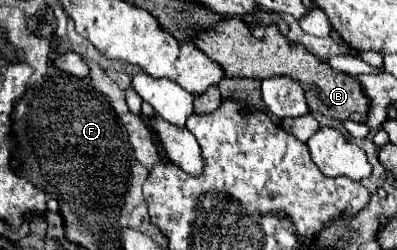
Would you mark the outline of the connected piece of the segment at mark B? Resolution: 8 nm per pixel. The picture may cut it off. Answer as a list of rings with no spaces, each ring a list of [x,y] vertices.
[[[227,18],[223,20],[223,24],[217,24],[215,28],[211,28],[211,32],[203,32],[203,36],[199,36],[199,48],[211,60],[223,66],[225,76],[247,76],[247,78],[259,78],[259,80],[271,78],[271,76],[291,76],[305,90],[305,98],[311,112],[319,112],[339,122],[367,120],[371,100],[367,100],[367,94],[363,94],[363,86],[359,84],[359,80],[331,68],[327,60],[317,58],[303,44],[291,42],[273,24],[265,28],[263,38],[255,38],[253,30],[247,26],[243,18]]]

